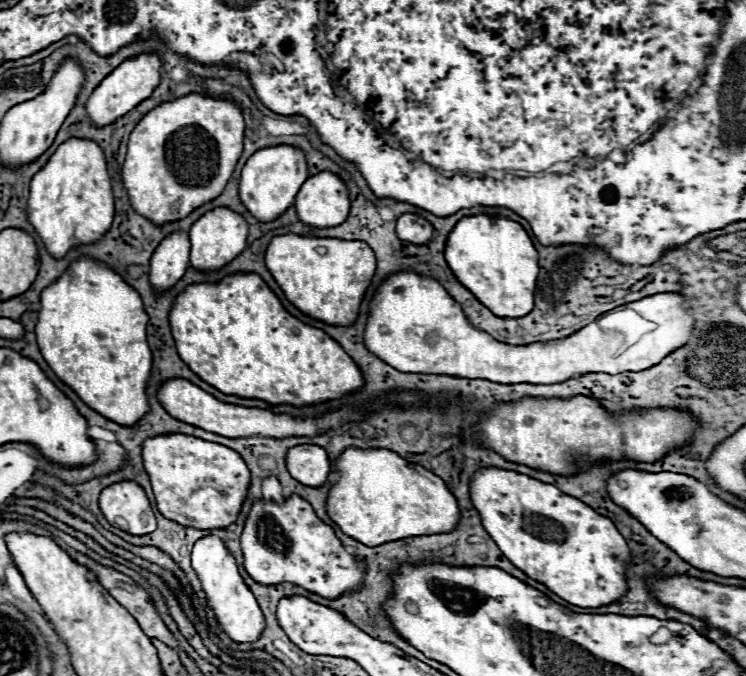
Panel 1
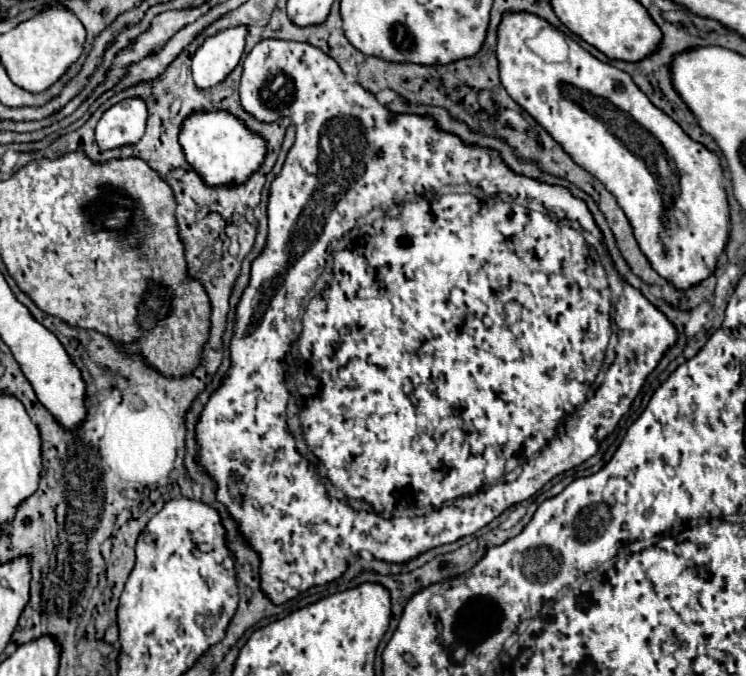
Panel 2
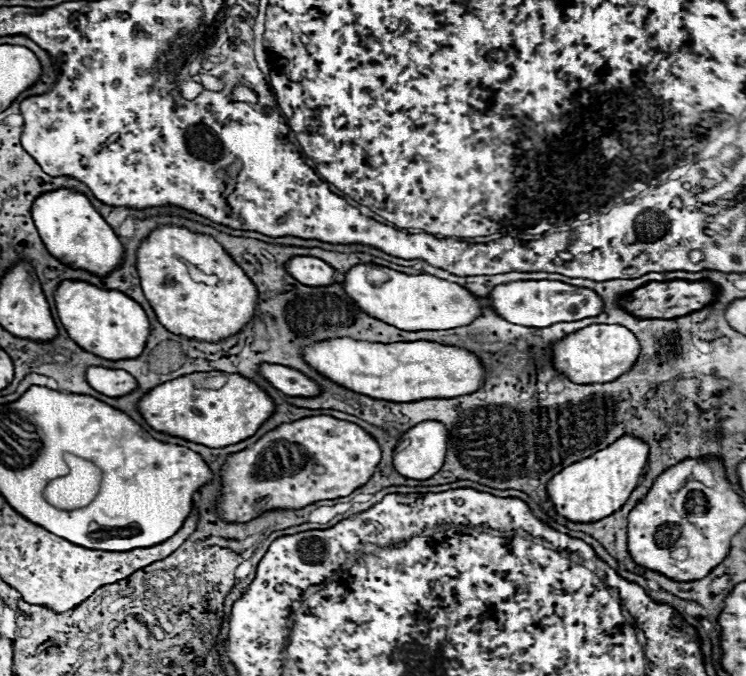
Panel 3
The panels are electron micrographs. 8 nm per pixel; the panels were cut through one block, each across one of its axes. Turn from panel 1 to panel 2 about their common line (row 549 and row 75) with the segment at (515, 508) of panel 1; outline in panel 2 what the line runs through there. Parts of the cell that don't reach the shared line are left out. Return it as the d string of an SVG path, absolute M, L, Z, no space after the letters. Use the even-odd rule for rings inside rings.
M502 14L496 44L502 86L520 108L524 108L540 126L544 126L544 130L562 146L564 152L572 156L578 166L592 172L616 196L650 266L676 290L684 292L698 286L702 280L714 274L718 258L724 254L724 246L728 246L730 238L730 208L726 190L722 186L724 176L718 156L684 134L684 130L670 116L658 110L640 92L626 72L612 64L600 62L574 40L568 40L570 58L566 62L544 62L526 46L526 40L536 36L544 26L548 26L548 22L536 14ZM674 212L684 214L686 222L680 224Z

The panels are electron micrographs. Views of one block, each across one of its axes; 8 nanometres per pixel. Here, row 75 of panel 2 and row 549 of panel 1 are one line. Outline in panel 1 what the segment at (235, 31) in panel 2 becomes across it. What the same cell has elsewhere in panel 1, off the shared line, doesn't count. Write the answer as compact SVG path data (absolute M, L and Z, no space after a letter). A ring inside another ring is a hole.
M204 536L192 548L192 568L198 572L202 580L202 588L208 596L210 608L216 614L216 620L222 624L224 632L234 642L254 642L260 638L266 622L264 614L256 604L254 594L244 584L244 578L238 572L234 556L228 552L226 544L218 536Z

